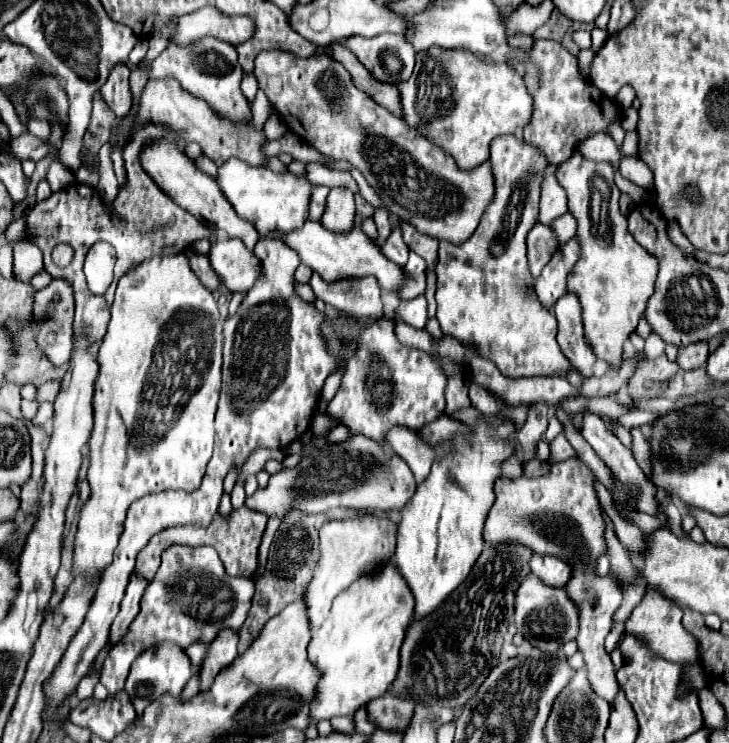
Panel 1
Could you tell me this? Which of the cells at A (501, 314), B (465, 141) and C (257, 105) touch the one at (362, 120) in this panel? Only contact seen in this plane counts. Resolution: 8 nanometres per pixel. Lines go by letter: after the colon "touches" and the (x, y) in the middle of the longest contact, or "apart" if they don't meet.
A: touches (483, 213)
B: touches (441, 148)
C: touches (266, 96)

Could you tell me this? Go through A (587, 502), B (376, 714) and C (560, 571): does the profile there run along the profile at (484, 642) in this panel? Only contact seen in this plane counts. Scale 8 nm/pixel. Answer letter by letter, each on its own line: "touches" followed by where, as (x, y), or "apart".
A: touches (512, 541)
B: touches (400, 696)
C: touches (528, 563)

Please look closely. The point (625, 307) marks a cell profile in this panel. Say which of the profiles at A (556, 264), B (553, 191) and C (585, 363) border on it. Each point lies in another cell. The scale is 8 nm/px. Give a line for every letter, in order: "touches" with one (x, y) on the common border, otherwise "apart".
A: touches (575, 263)
B: touches (563, 190)
C: touches (583, 323)

